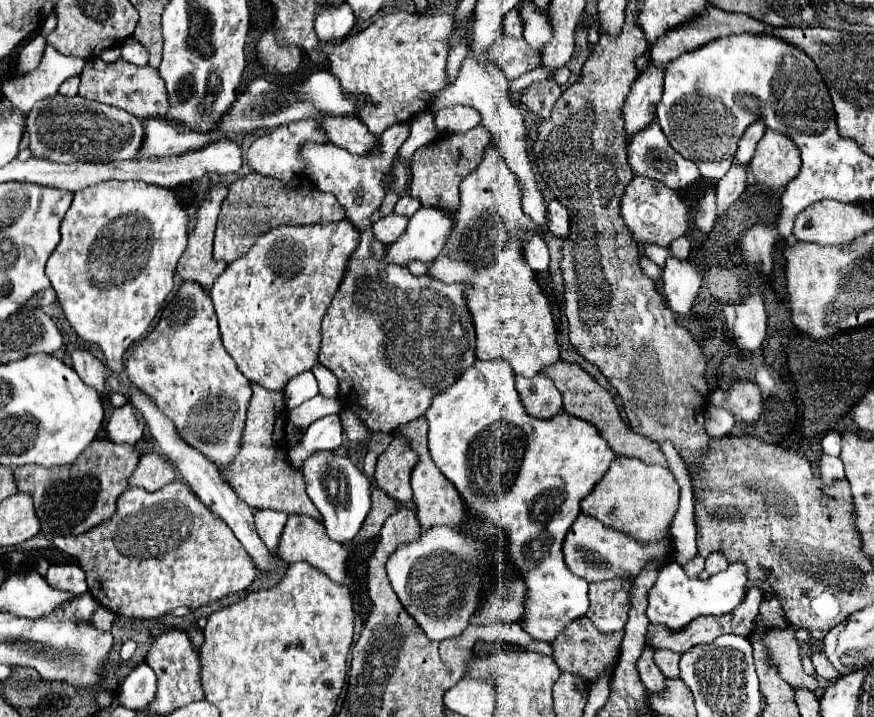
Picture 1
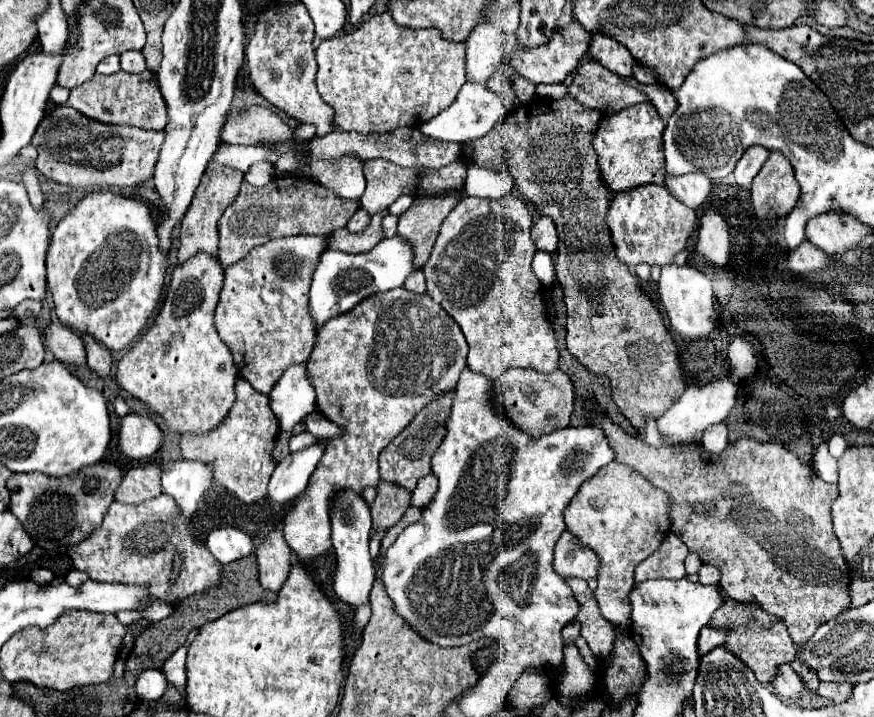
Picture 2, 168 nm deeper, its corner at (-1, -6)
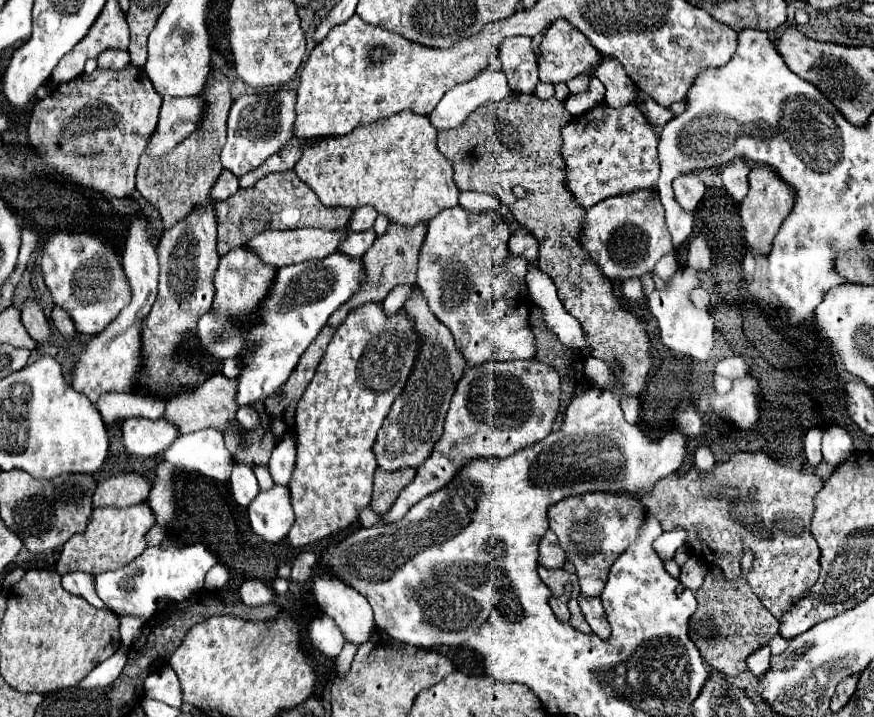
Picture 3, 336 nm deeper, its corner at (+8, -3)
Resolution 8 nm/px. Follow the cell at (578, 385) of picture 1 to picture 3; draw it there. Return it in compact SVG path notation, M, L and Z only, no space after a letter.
M734 453L726 463L718 463L712 475L668 475L656 483L650 495L642 497L648 513L660 519L664 531L686 529L686 545L694 555L710 565L718 565L726 579L744 577L740 573L742 545L754 551L754 563L746 581L760 597L762 605L780 619L786 609L804 597L820 569L820 549L810 533L814 495L824 485L818 475L784 467L766 453Z

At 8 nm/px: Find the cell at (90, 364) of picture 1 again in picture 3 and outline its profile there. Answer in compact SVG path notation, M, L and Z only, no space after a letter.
M26 299L22 303L22 323L32 339L46 343L50 337L50 323L42 313L42 307L36 299Z

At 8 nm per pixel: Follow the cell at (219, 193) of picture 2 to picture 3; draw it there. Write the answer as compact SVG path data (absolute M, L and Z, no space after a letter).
M212 69L210 77L206 77L206 89L202 93L202 99L206 101L206 117L202 117L198 133L186 137L186 141L178 143L170 153L166 153L166 157L160 157L158 161L154 161L154 157L148 157L146 151L140 157L136 189L160 211L164 229L170 229L174 223L184 219L194 207L206 205L210 189L222 171L220 151L226 143L226 117L232 105L228 77Z

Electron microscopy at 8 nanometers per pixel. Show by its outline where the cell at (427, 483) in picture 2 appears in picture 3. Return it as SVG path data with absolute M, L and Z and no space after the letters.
M528 359L510 363L490 361L478 367L468 367L452 397L442 437L434 445L432 455L418 467L416 479L402 489L382 523L400 521L412 505L446 487L446 483L450 483L470 461L480 457L504 459L542 441L552 431L558 407L560 377L556 369L546 363Z

